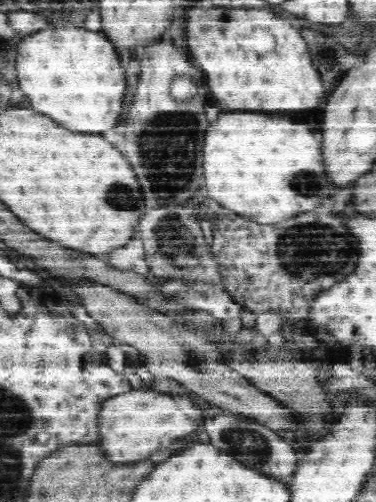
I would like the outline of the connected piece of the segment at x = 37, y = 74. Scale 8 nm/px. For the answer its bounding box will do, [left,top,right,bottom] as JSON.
[18,28,127,132]

